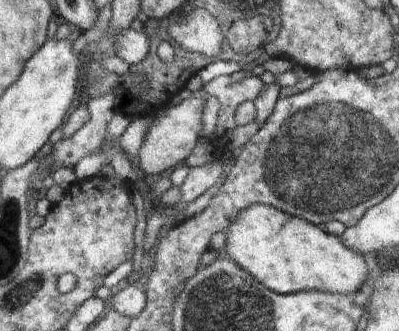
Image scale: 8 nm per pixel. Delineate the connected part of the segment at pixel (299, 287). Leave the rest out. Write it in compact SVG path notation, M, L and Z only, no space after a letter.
M263 204L249 205L239 211L227 230L225 253L251 277L283 295L329 291L353 296L360 291L369 274L364 255L349 249L337 234Z

